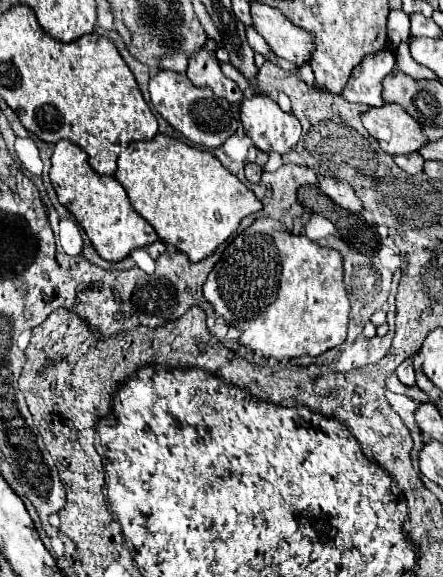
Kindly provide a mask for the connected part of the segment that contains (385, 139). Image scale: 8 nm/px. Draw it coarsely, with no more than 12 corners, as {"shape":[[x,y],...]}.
{"shape":[[398,105],[370,107],[360,121],[388,155],[426,143]]}

